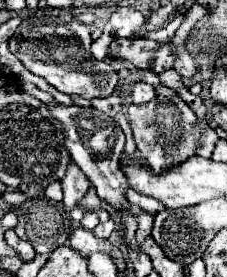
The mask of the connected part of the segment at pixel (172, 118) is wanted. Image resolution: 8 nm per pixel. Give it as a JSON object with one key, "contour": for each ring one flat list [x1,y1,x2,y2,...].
{"contour":[[181,98,175,100,153,100,141,106,131,104,129,106,129,124,133,130,133,138,137,144,137,150,141,154,141,162,155,174,161,174,167,168,183,164,187,158,195,156,195,150,201,140,201,126,191,110,189,104,185,104]]}

